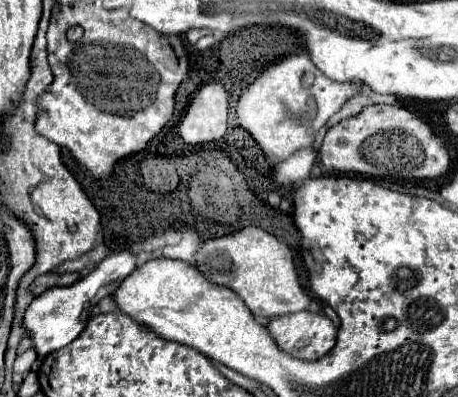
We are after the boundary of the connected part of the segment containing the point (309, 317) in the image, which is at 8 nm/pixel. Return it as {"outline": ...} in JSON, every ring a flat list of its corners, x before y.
{"outline":[[307,310,277,316,267,324,267,330,279,350,303,360,319,360,335,346,337,338,337,328,327,316]]}

